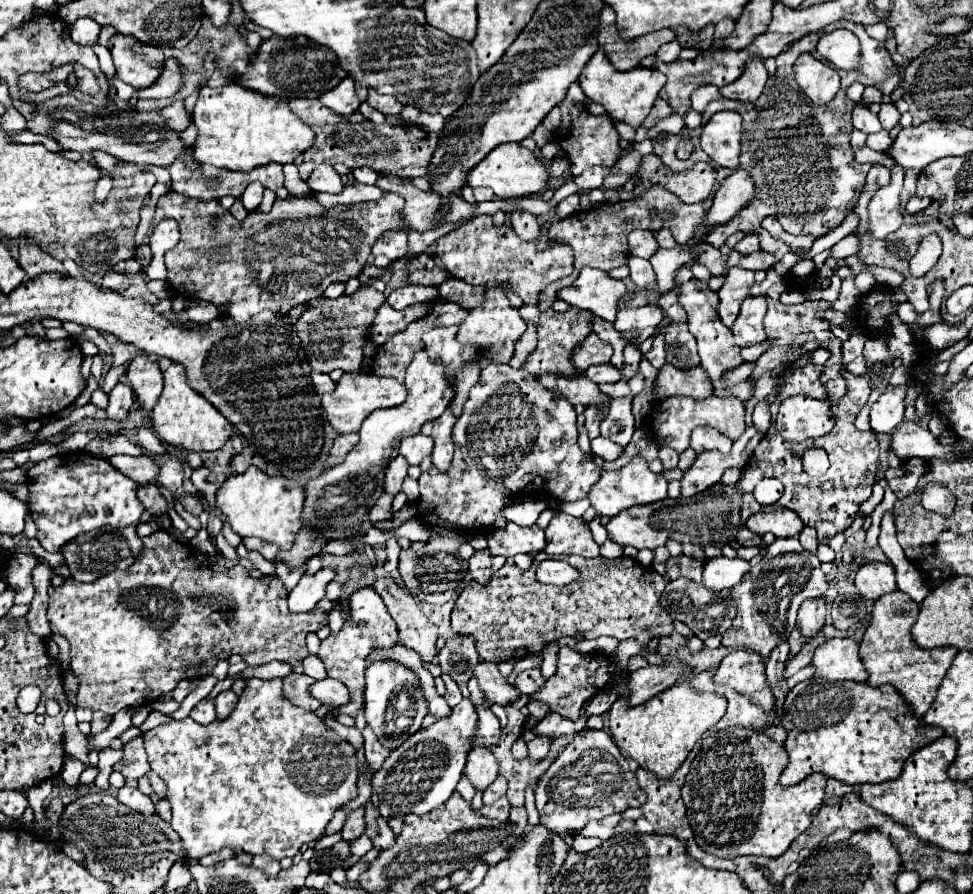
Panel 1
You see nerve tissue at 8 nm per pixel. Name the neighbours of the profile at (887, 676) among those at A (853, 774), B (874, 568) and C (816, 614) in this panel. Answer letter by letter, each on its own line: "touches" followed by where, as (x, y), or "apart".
A: touches (899, 692)
B: touches (886, 594)
C: apart

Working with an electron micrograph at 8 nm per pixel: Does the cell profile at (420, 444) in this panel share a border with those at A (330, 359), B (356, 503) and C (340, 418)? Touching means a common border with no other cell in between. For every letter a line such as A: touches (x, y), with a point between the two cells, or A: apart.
A: apart
B: touches (406, 437)
C: apart

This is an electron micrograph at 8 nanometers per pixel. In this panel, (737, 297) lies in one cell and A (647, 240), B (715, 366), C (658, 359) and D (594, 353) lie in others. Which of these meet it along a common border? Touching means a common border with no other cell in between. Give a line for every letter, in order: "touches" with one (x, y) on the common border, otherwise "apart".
A: apart
B: touches (718, 314)
C: apart
D: apart

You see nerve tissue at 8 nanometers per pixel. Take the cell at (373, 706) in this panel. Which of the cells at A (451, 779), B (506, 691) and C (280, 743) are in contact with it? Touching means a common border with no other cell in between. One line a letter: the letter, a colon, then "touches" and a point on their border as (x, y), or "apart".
A: touches (405, 739)
B: apart
C: apart

